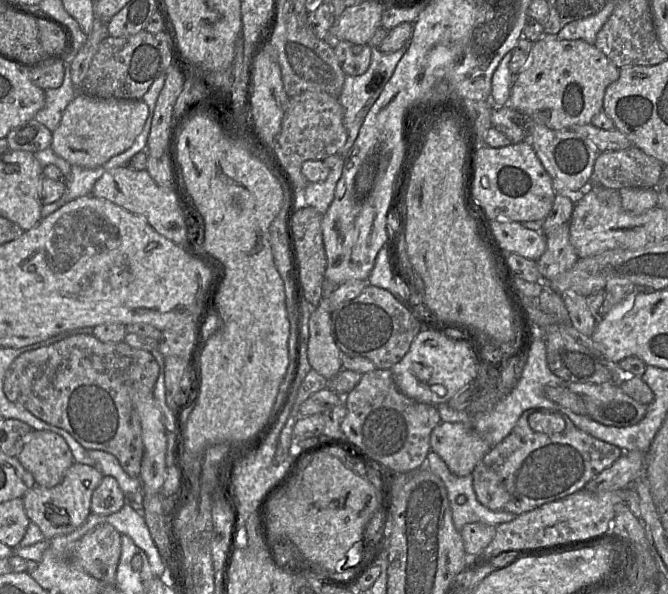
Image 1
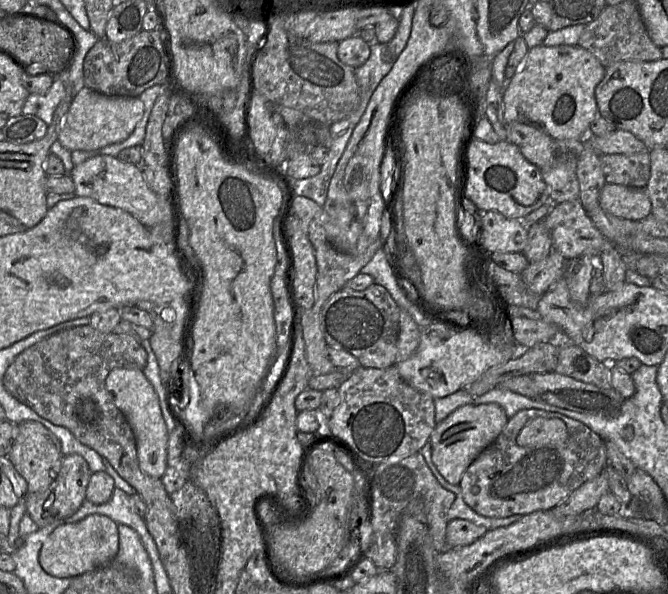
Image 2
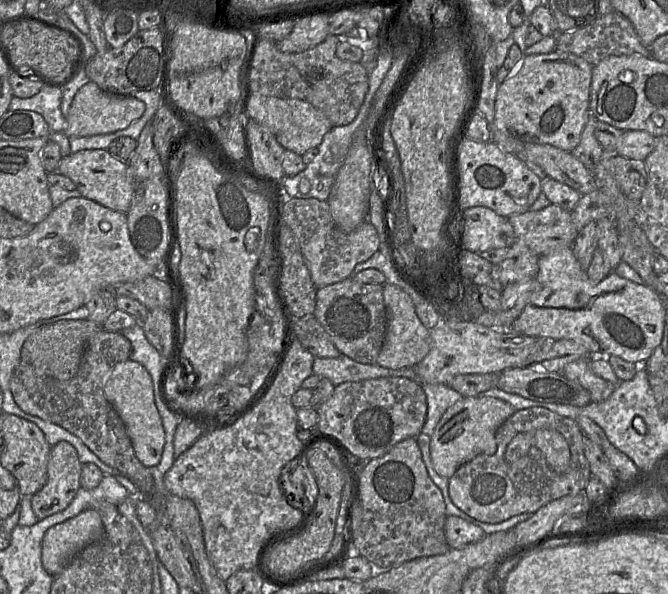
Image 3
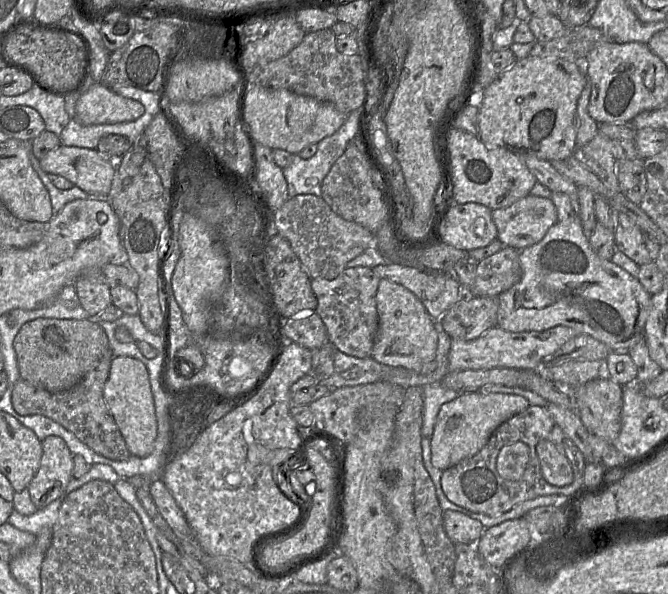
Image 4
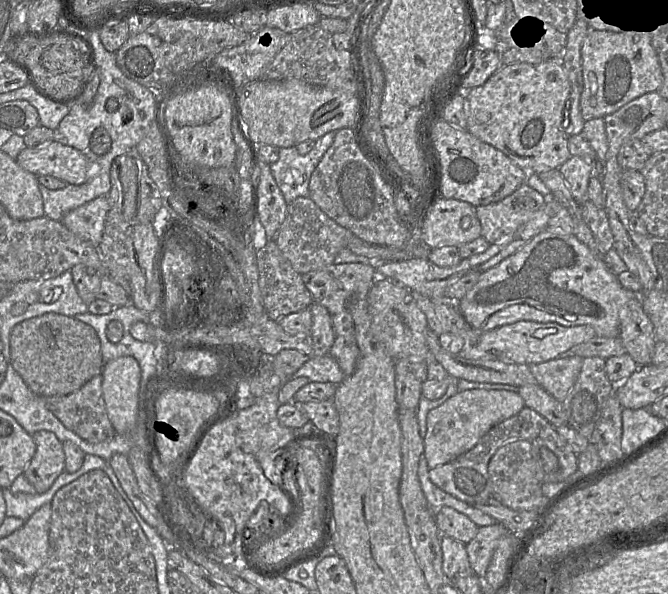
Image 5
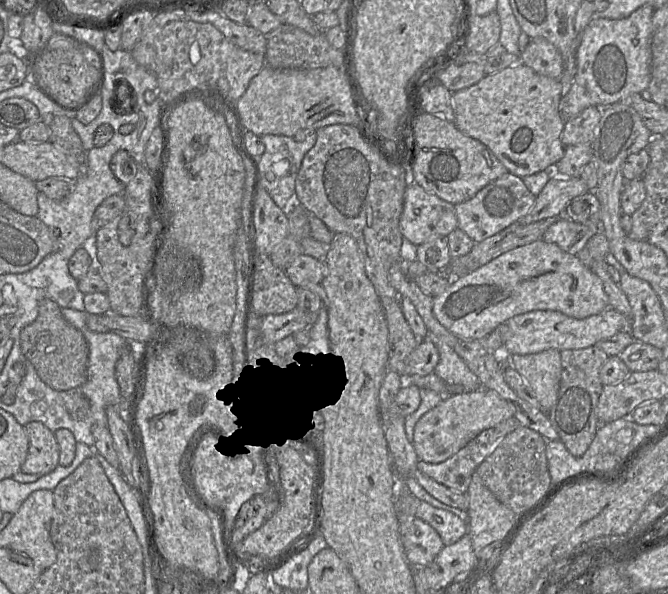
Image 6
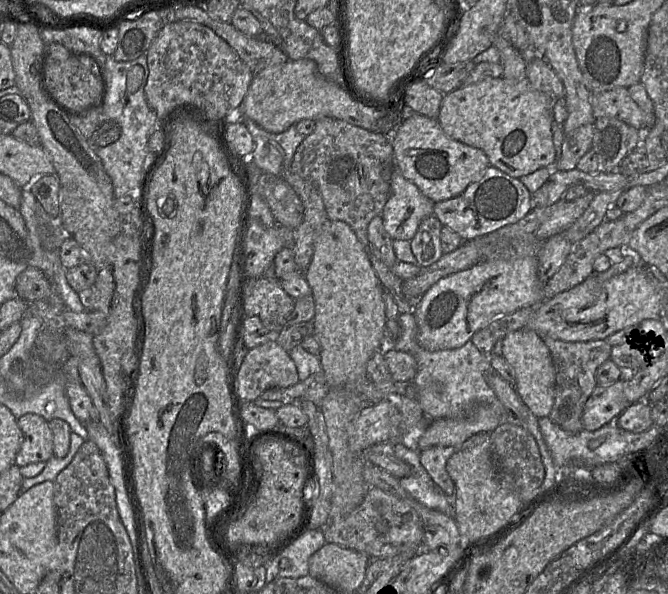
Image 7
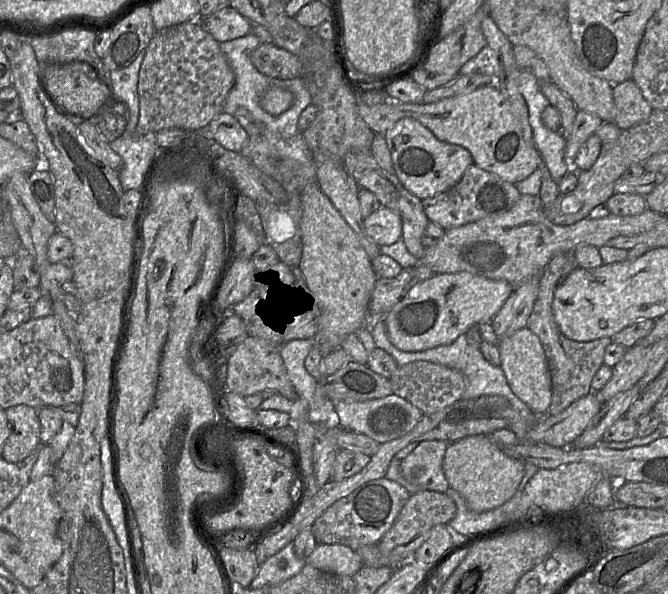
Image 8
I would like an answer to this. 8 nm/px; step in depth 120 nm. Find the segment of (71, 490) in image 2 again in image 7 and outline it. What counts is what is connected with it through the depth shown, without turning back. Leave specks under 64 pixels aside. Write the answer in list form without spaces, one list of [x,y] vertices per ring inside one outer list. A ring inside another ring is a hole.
[[[25,414],[17,419],[23,433],[23,443],[16,455],[15,464],[24,467],[38,462],[47,462],[54,456],[53,433],[48,421],[37,414]]]

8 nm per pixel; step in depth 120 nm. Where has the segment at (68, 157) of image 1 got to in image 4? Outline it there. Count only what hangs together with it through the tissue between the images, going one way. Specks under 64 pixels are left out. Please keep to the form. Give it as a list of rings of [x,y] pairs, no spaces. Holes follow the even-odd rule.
[[[95,82],[78,99],[74,119],[85,126],[114,124],[134,121],[144,111],[139,101],[123,97],[100,82]]]

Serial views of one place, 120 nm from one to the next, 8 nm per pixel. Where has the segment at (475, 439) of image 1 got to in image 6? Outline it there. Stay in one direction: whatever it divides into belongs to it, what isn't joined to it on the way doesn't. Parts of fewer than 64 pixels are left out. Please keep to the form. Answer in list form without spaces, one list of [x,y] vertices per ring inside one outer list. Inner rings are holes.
[[[483,388],[448,396],[431,409],[415,426],[413,445],[420,461],[441,463],[456,454],[483,430],[515,416],[516,406],[496,391]]]

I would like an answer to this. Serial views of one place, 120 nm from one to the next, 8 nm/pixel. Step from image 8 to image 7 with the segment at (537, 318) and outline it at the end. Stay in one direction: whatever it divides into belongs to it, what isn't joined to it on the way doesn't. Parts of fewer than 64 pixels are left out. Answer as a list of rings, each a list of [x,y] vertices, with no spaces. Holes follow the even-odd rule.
[[[543,336],[549,348],[555,368],[555,400],[549,418],[562,429],[579,433],[583,430],[582,414],[584,406],[597,386],[596,371],[611,355],[611,346],[605,340],[586,342],[566,342]]]

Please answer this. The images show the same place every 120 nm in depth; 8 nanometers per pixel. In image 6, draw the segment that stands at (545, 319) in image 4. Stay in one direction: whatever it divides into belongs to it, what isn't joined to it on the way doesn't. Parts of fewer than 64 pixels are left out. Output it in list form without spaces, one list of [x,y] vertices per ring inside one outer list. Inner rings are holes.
[[[543,239],[501,254],[471,273],[461,276],[442,294],[433,297],[433,312],[437,320],[457,337],[468,340],[482,339],[501,323],[534,310],[552,310],[575,318],[586,318],[604,311],[609,305],[600,277],[576,255]]]

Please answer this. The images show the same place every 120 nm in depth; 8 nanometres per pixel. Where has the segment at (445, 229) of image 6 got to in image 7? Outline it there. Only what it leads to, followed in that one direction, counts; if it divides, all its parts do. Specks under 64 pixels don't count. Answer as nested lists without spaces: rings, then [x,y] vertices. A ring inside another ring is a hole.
[[[394,165],[390,196],[381,215],[383,226],[391,239],[412,240],[421,221],[433,215],[434,204]]]

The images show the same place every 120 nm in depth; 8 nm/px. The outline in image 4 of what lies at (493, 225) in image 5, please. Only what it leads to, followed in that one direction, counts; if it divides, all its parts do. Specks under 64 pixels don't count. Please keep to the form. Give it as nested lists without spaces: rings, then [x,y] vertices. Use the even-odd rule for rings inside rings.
[[[531,193],[491,213],[497,227],[497,239],[505,246],[518,250],[541,241],[549,228],[558,221],[551,199]]]

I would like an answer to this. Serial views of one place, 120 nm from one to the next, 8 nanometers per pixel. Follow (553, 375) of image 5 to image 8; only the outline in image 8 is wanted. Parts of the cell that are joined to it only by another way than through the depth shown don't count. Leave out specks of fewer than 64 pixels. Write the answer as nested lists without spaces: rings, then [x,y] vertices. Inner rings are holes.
[[[527,326],[500,339],[498,348],[511,389],[536,415],[547,414],[552,401],[552,381],[539,337]]]

